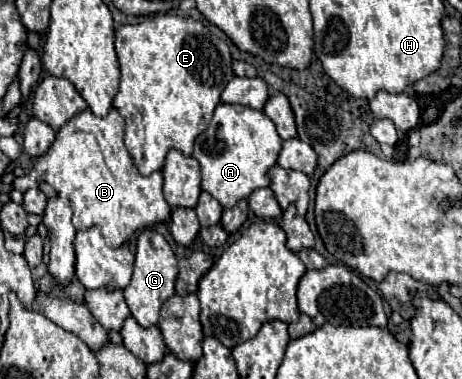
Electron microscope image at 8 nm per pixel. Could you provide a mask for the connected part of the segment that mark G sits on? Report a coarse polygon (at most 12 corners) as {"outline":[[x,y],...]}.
{"outline":[[153,229],[137,237],[125,301],[141,327],[175,293],[177,257]]}

